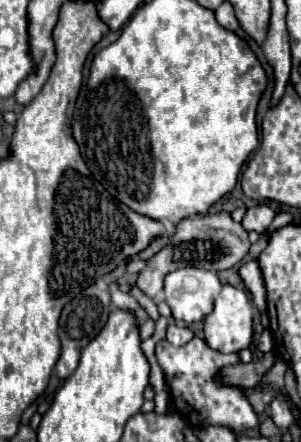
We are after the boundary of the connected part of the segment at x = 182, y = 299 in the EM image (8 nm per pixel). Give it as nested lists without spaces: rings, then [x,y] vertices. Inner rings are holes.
[[[188,266],[166,276],[162,296],[176,322],[192,324],[202,322],[212,312],[220,288],[216,272]]]

